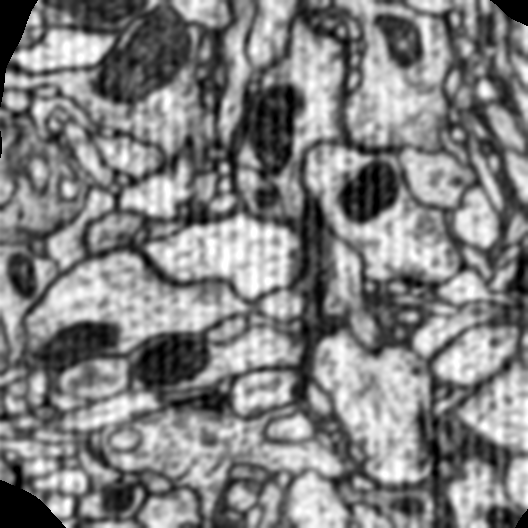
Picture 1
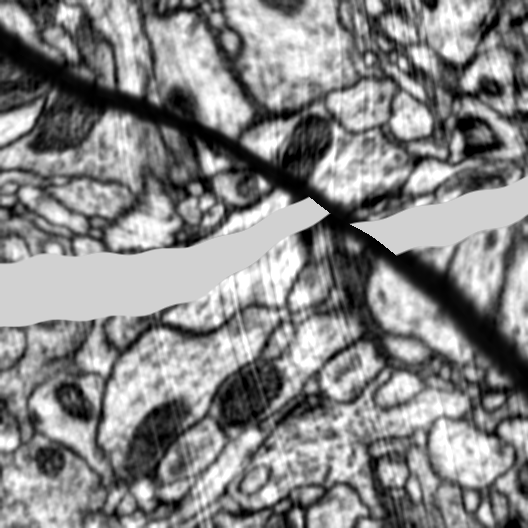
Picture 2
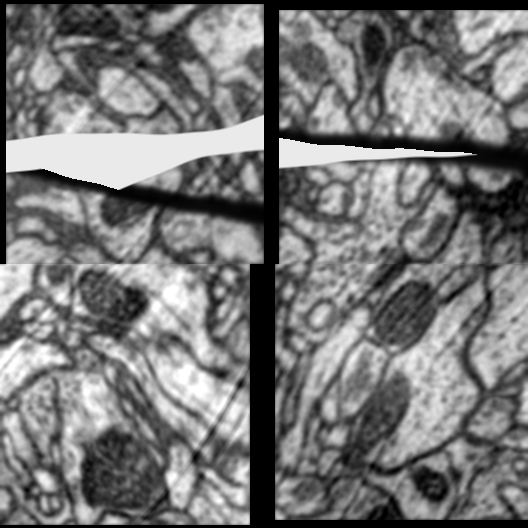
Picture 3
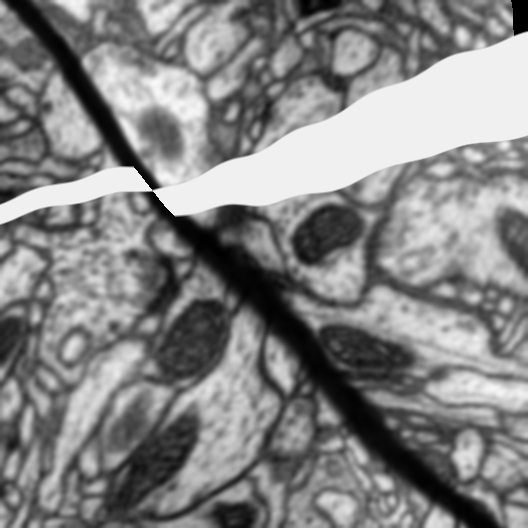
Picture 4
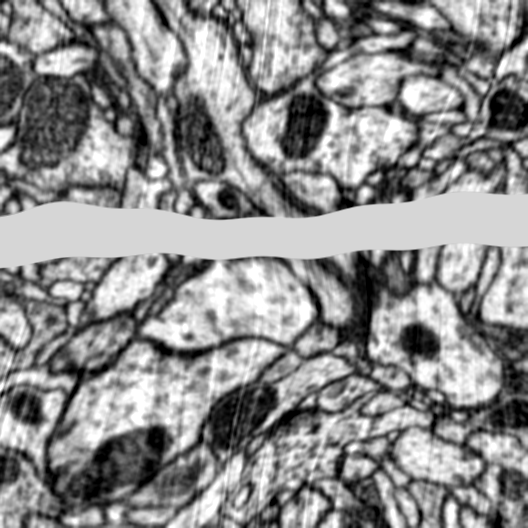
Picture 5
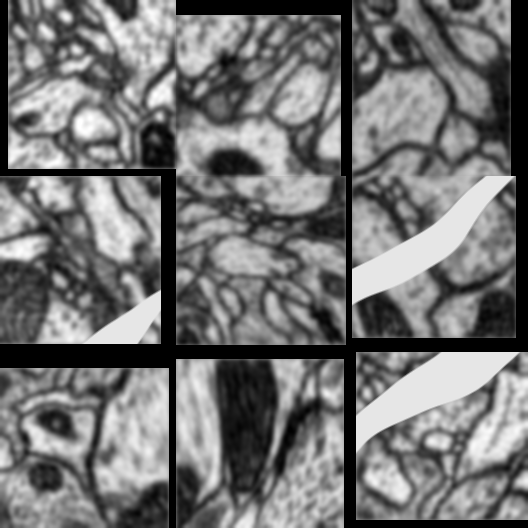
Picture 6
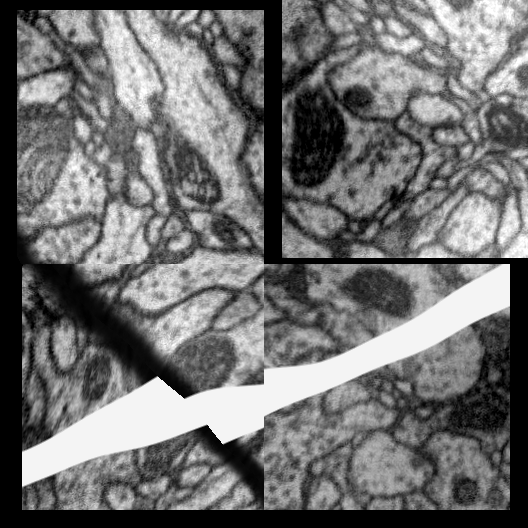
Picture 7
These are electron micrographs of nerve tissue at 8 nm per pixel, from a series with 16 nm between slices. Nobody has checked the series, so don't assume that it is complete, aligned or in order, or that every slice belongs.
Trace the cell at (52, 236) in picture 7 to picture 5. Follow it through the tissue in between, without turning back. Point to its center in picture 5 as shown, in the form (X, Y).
(85, 263)

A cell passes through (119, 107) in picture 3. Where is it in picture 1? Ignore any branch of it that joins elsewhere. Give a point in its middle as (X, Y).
(475, 219)

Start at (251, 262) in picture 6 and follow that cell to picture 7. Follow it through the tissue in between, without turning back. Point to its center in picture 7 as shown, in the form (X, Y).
(380, 468)

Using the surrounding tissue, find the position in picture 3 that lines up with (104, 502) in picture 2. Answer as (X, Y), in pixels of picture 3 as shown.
(333, 482)

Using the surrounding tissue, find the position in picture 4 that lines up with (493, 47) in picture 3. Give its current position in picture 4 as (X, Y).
(182, 19)

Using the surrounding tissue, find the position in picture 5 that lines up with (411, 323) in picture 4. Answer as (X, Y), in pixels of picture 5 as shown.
(226, 84)

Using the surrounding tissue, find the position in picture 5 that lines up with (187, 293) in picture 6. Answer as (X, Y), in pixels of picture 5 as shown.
(362, 487)

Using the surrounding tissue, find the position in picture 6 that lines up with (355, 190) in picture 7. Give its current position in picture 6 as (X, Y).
(187, 48)

